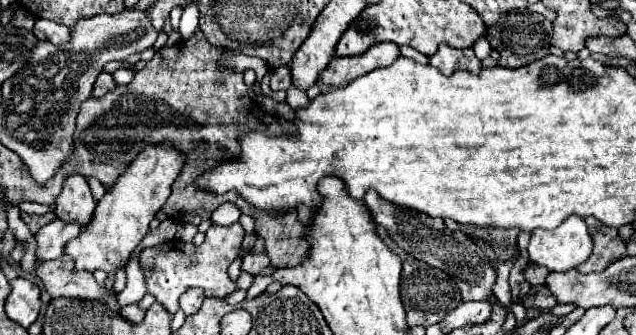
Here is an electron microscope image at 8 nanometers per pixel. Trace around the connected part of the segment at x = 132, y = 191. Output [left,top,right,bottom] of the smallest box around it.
[64,145,184,273]

